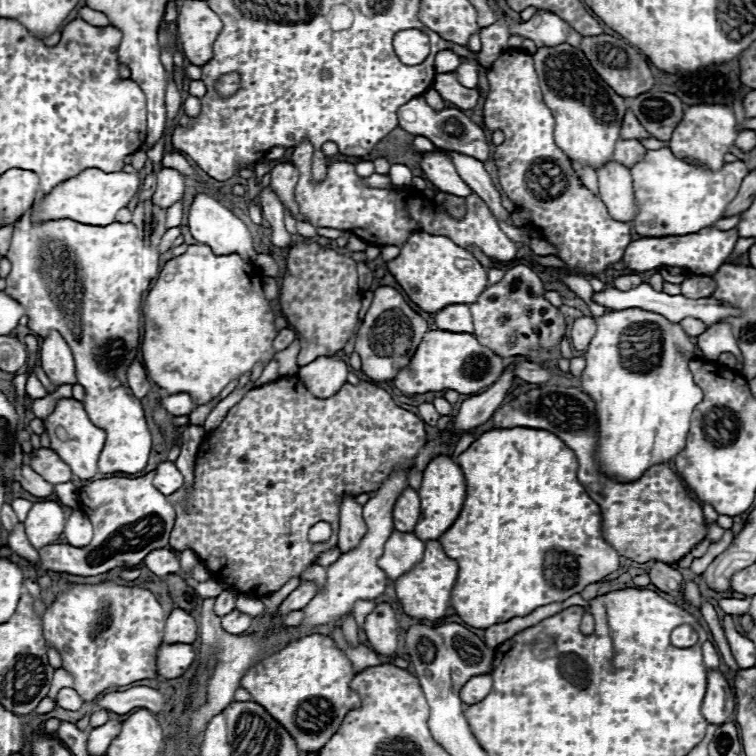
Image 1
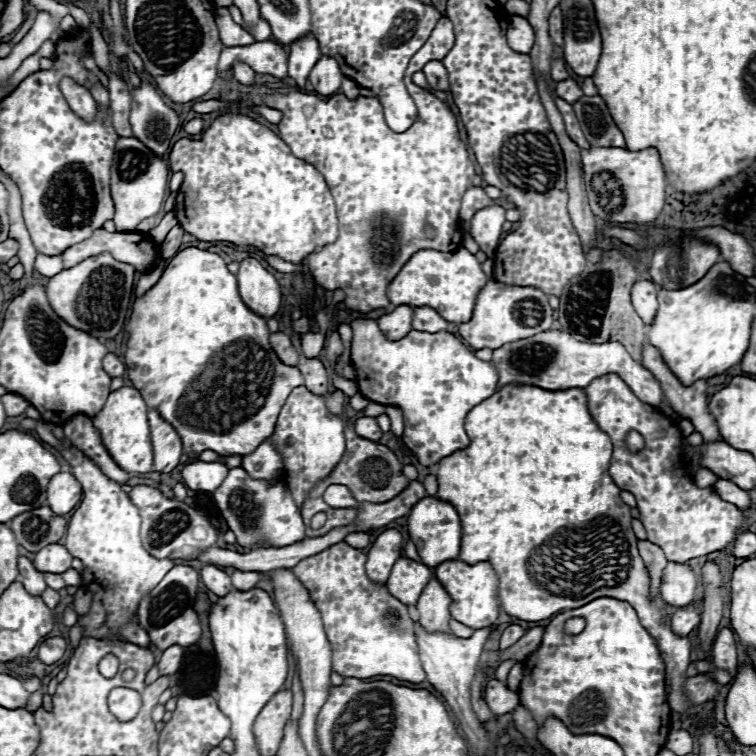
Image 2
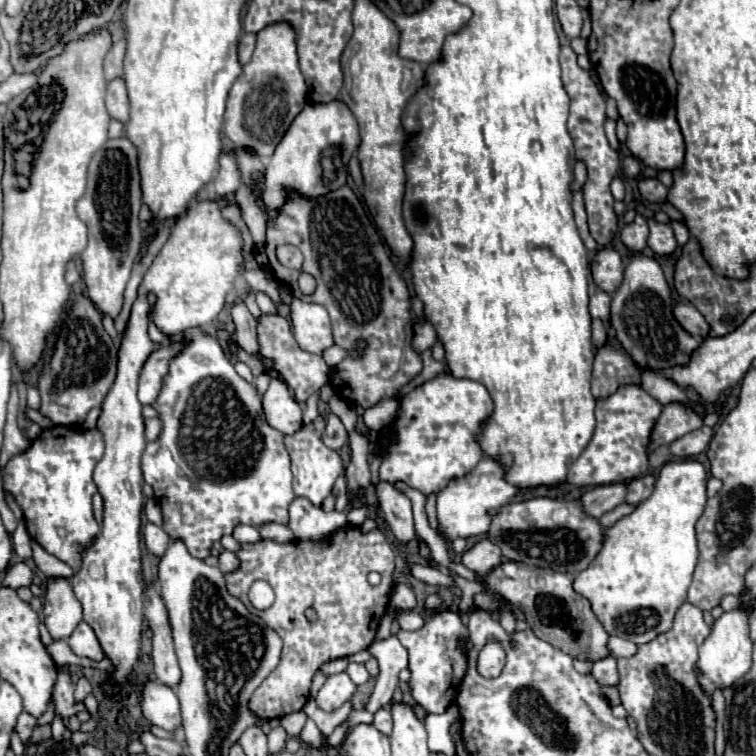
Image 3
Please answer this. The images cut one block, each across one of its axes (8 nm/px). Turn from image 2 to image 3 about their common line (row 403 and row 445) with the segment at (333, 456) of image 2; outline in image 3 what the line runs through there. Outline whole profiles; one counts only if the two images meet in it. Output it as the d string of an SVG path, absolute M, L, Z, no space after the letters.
M318 416L310 426L302 426L296 434L286 436L286 450L292 458L292 474L294 474L294 494L310 500L314 506L322 506L322 502L332 494L334 482L342 474L342 460L336 450L330 450L322 442L324 432L324 420Z

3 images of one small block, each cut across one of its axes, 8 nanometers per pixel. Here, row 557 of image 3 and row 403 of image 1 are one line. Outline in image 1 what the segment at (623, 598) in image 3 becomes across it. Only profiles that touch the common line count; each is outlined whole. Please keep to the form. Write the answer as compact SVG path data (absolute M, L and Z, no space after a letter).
M642 308L616 310L594 320L598 330L584 356L586 370L582 374L582 390L596 402L600 438L596 460L608 476L620 482L632 482L650 466L670 462L686 444L692 412L696 404L702 402L702 390L694 384L688 370L688 362L694 358L694 344L678 322L670 322Z

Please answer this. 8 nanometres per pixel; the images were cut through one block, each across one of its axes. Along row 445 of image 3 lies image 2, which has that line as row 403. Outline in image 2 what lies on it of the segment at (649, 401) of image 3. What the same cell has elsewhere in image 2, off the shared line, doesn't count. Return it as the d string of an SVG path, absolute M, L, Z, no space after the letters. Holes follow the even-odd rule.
M616 374L596 378L584 388L584 392L594 422L610 436L614 446L610 476L620 490L634 494L648 540L658 544L670 562L688 562L732 546L742 530L742 512L734 504L722 500L714 488L698 488L690 474L686 474L690 462L682 454L684 436L678 422L664 416L658 408L638 400ZM630 430L644 434L646 446L642 452L630 454L626 450L624 438Z

